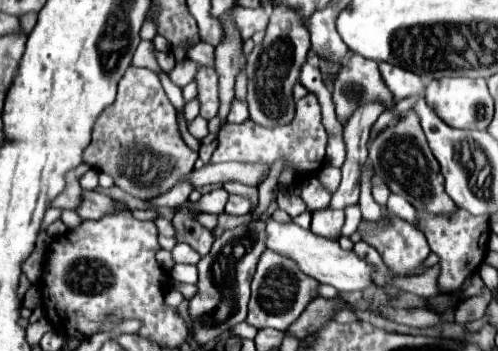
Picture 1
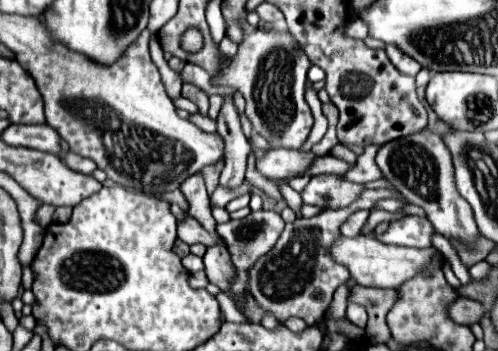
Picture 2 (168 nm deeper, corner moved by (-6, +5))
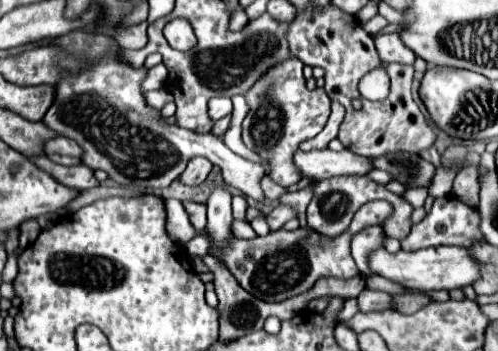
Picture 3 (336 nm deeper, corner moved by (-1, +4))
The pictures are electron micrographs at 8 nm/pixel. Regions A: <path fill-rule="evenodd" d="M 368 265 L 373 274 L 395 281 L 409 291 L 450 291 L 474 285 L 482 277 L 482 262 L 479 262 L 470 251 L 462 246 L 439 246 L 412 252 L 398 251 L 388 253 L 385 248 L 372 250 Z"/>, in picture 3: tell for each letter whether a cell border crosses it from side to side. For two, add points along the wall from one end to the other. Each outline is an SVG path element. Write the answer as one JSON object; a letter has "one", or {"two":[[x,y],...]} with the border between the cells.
{"A":"one"}

